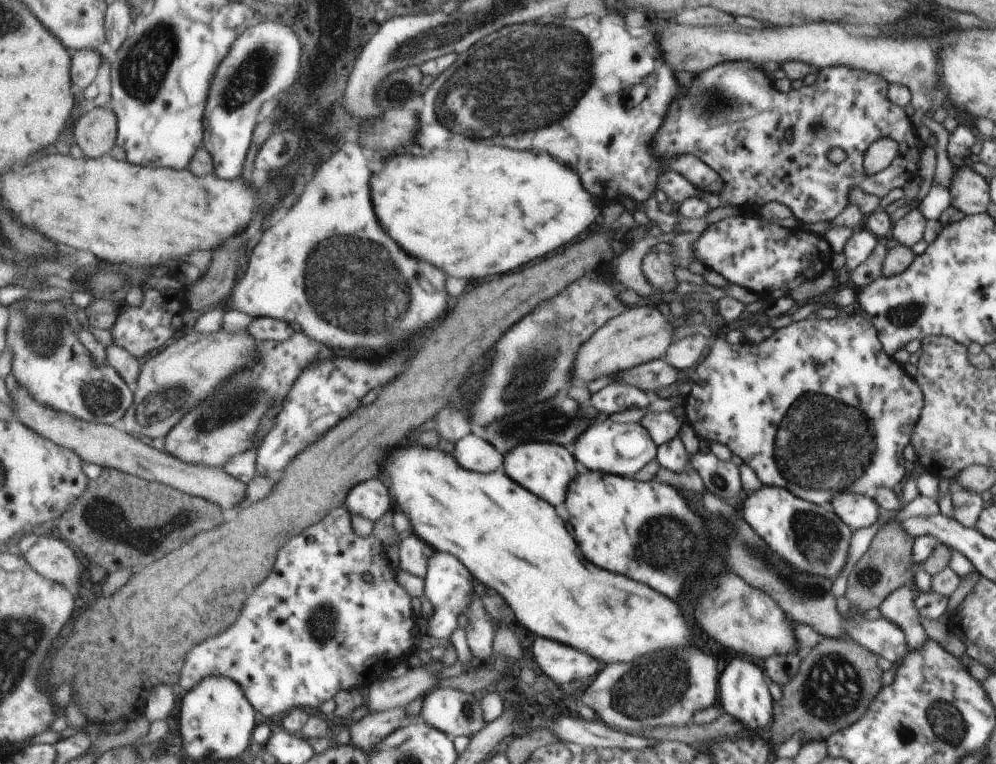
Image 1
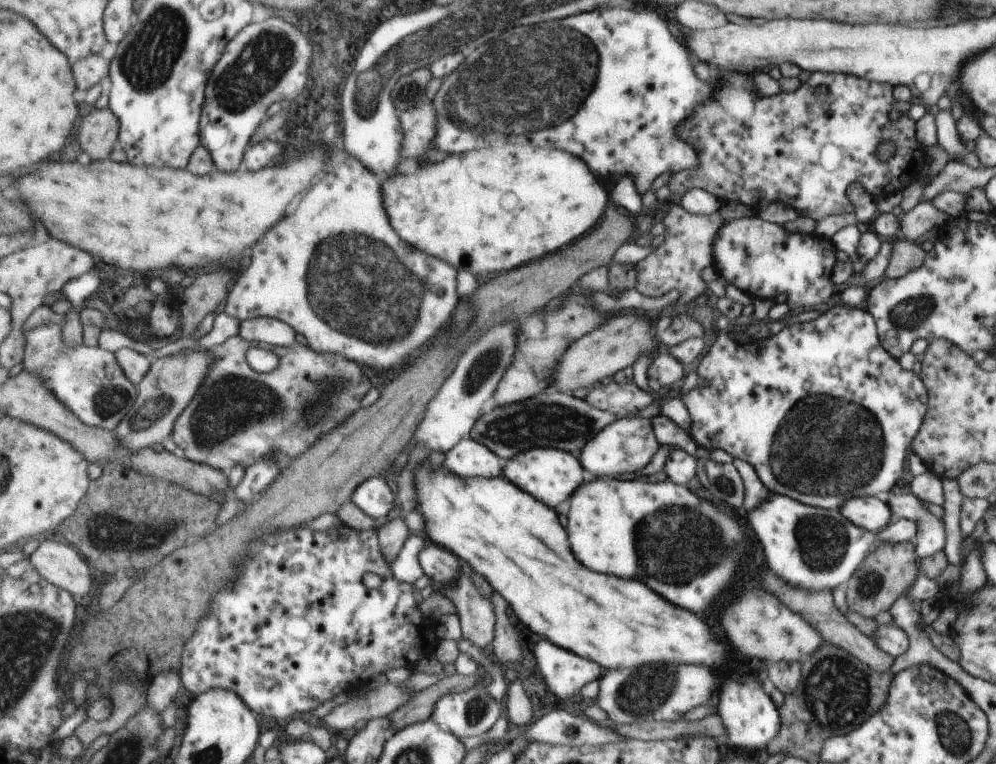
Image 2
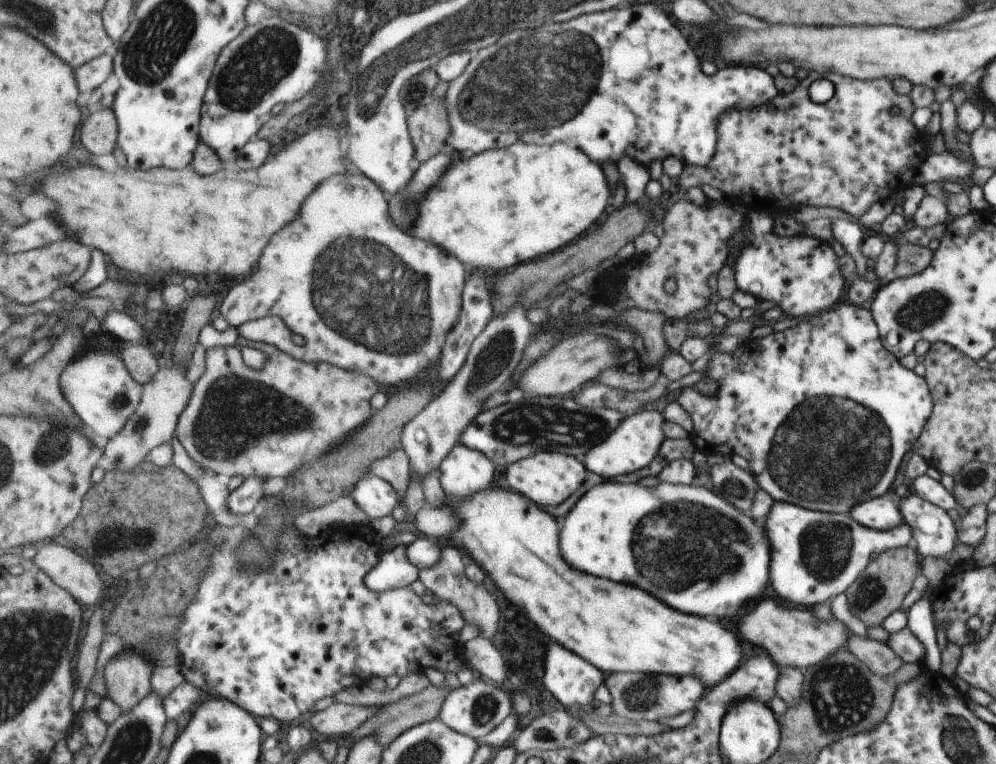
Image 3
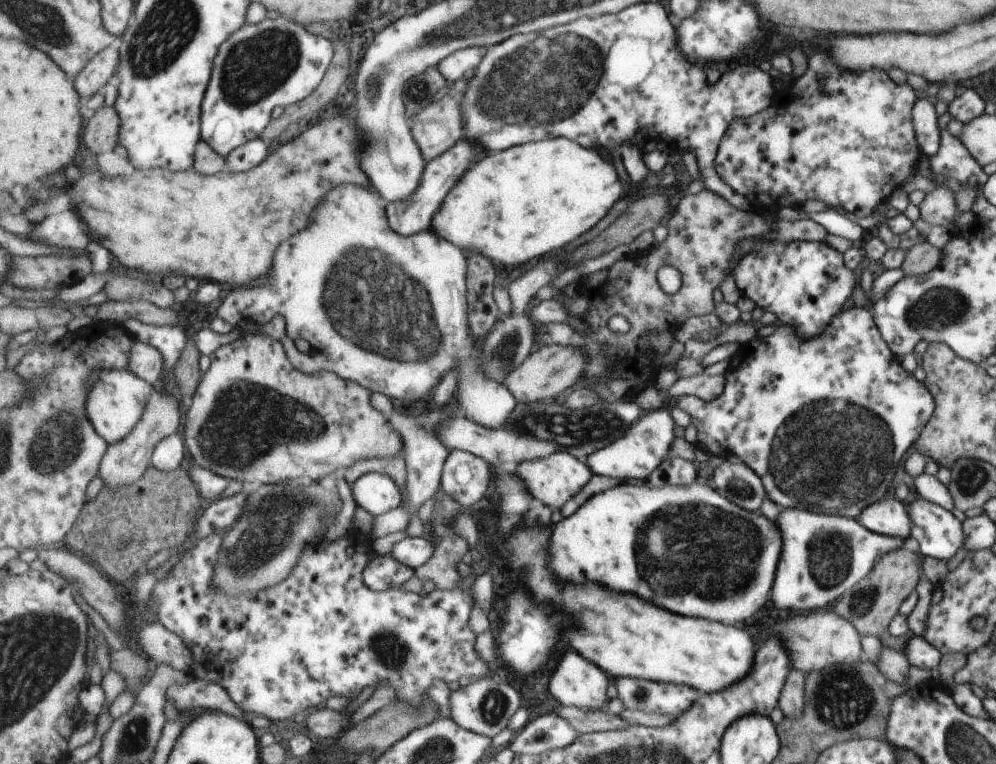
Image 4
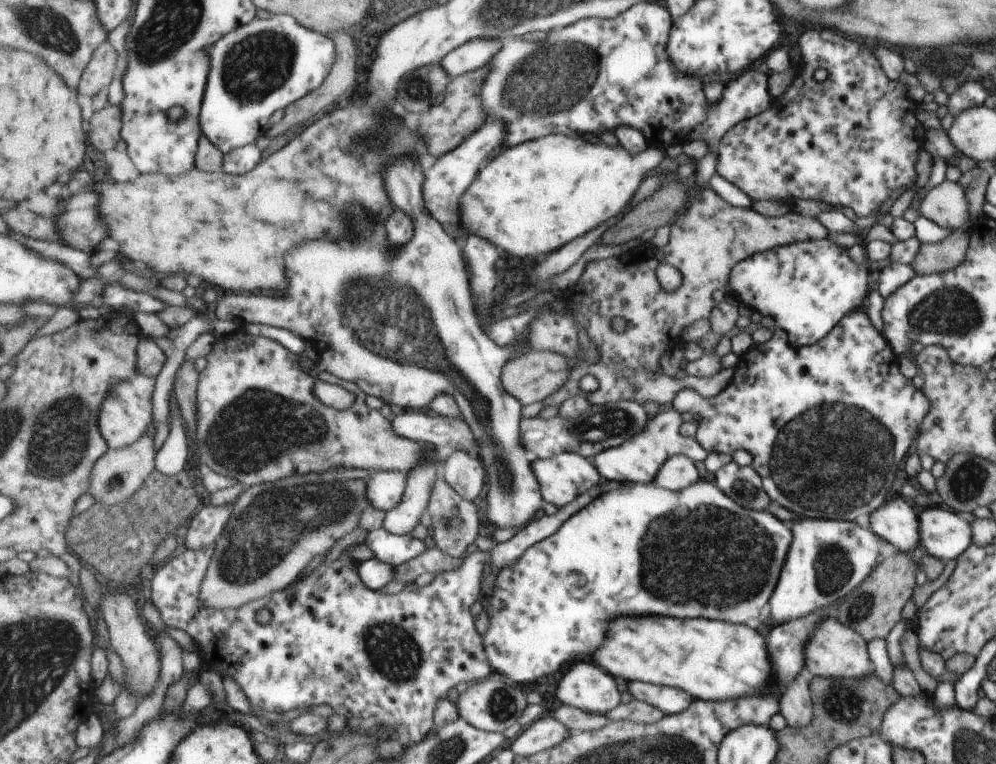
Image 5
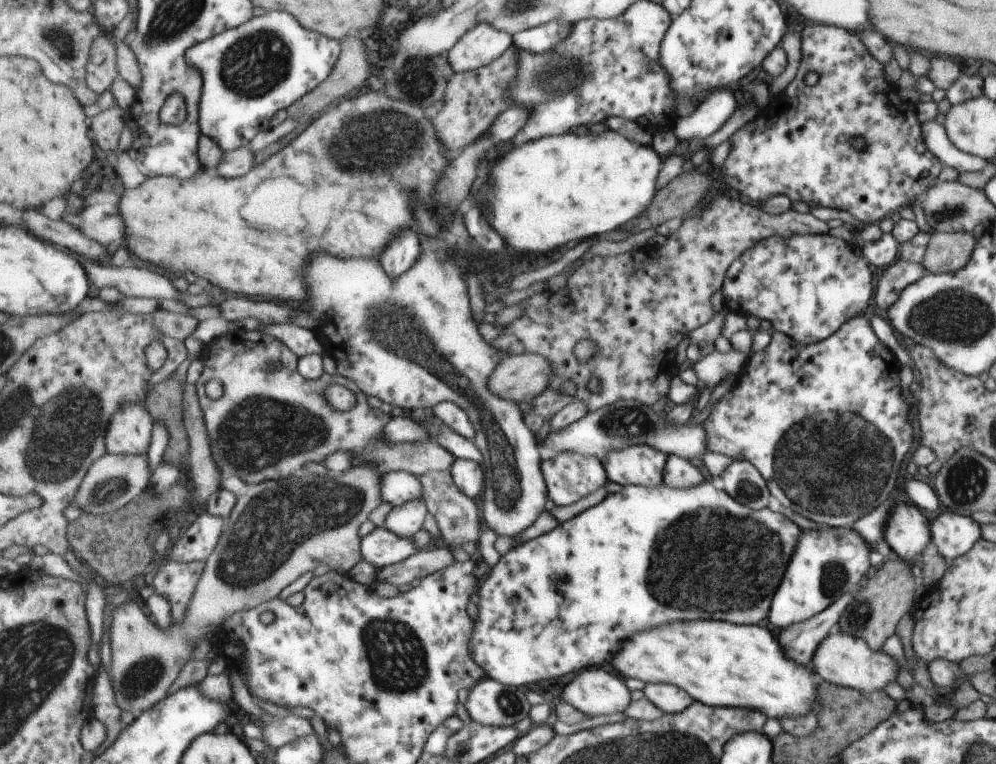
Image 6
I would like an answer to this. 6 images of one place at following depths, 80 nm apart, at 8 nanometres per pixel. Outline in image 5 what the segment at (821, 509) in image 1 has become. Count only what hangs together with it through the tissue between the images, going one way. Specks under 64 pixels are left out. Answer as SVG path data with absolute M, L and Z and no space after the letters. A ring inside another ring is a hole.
M795 515L787 524L792 531L792 540L785 557L785 570L781 570L781 582L777 582L773 602L769 602L773 622L807 617L842 599L872 572L882 542L867 527L843 519Z

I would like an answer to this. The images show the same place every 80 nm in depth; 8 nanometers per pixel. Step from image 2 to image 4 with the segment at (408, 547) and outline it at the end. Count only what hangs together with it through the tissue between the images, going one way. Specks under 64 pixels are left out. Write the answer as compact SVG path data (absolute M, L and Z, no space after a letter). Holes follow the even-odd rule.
M389 553L375 555L364 573L365 585L373 591L387 591L403 586L416 575L416 568L406 566Z

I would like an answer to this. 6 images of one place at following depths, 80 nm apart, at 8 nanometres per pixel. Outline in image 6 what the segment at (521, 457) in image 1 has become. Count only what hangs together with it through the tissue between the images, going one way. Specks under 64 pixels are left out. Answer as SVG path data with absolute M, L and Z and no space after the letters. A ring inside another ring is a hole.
M571 451L544 457L542 471L548 486L548 498L557 506L573 504L608 479L600 459Z

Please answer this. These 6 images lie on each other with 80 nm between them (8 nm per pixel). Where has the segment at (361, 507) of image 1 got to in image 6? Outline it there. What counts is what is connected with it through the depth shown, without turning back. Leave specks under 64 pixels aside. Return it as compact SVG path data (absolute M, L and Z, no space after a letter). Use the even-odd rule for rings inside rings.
M405 471L385 472L381 491L382 500L393 507L424 498L424 488L418 477Z

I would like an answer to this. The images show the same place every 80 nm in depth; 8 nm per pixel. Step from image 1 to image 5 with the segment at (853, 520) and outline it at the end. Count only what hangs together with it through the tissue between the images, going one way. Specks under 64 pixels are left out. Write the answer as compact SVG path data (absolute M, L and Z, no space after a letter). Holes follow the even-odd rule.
M902 496L868 514L868 529L903 553L918 551L918 520Z

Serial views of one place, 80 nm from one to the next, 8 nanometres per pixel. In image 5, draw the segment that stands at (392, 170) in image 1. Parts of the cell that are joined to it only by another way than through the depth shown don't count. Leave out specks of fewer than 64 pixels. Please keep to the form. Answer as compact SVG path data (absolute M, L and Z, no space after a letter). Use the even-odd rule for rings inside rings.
M561 135L547 136L503 150L499 156L489 160L489 164L469 186L467 194L461 198L459 214L463 230L493 242L513 258L547 256L549 252L563 248L569 240L619 214L641 184L643 174L657 166L655 152L657 150L647 147L639 154L629 156L623 148L609 148L599 142L591 144L581 138Z

